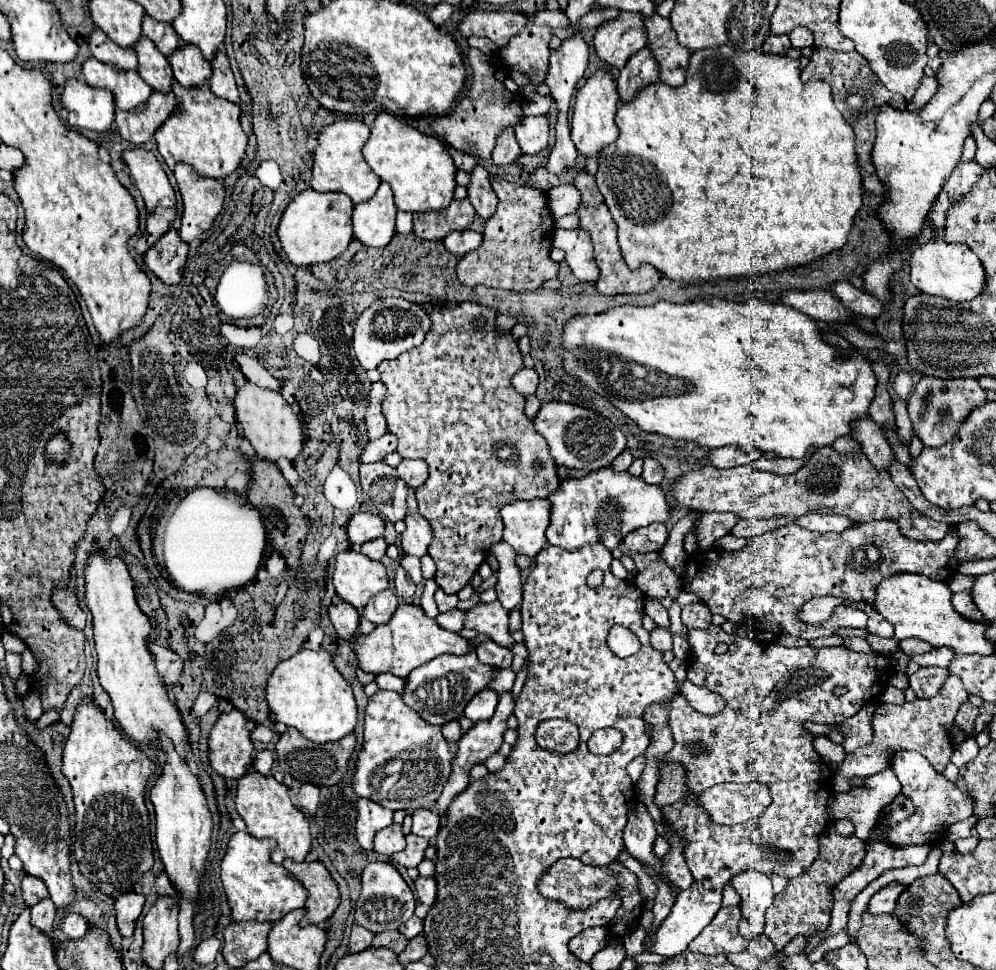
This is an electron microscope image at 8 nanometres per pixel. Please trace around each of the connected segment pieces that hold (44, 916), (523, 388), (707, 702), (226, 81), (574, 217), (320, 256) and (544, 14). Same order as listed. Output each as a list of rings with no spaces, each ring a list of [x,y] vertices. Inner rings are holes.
[[[41,899],[31,907],[31,921],[37,929],[41,929],[45,935],[51,937],[53,923],[55,923],[55,905],[49,899]]]
[[[529,367],[517,371],[513,377],[513,389],[523,397],[533,395],[537,389],[537,371],[529,369]]]
[[[683,681],[681,693],[685,693],[687,701],[692,708],[704,715],[716,715],[725,708],[725,701],[720,695],[709,693],[707,689],[701,689],[693,685],[691,681]]]
[[[223,51],[215,53],[215,57],[211,59],[211,69],[213,69],[213,75],[209,79],[211,91],[221,99],[239,103],[239,91],[237,91],[237,85],[233,79],[233,71],[231,71],[229,59]]]
[[[576,212],[555,220],[555,226],[560,229],[572,230],[577,228],[578,225],[579,225],[579,217]]]
[[[313,189],[301,191],[287,205],[277,227],[277,237],[289,261],[297,267],[311,267],[315,263],[325,263],[339,257],[353,239],[351,211],[353,203],[343,193],[317,193]]]
[[[547,9],[535,13],[535,15],[531,17],[531,21],[533,21],[535,25],[549,25],[549,27],[553,27],[553,29],[557,29],[557,27],[567,27],[567,25],[569,25],[569,19],[565,17],[563,11],[547,11]]]

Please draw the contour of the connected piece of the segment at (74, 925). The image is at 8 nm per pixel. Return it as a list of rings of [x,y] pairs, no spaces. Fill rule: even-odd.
[[[65,913],[65,917],[59,923],[59,929],[69,937],[69,939],[81,939],[87,933],[87,921],[79,913]]]

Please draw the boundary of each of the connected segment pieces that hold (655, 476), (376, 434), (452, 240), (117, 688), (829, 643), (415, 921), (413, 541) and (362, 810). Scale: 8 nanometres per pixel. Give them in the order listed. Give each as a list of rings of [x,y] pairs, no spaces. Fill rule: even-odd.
[[[646,457],[643,462],[642,478],[647,484],[659,485],[663,479],[663,468],[655,459]]]
[[[381,381],[371,385],[371,393],[369,393],[369,405],[365,411],[365,427],[367,427],[367,437],[371,439],[379,439],[387,433],[387,425],[385,425],[385,417],[381,413],[381,397],[385,395],[385,385]]]
[[[467,229],[467,231],[453,231],[453,233],[449,233],[443,239],[443,245],[453,255],[465,255],[465,253],[477,249],[479,241],[481,241],[481,233],[475,233],[475,231]]]
[[[95,547],[85,561],[85,605],[93,615],[99,683],[111,697],[117,723],[133,741],[147,747],[153,745],[161,733],[165,733],[173,741],[177,753],[185,757],[189,733],[175,701],[169,697],[165,685],[161,685],[161,679],[157,677],[155,661],[147,649],[151,625],[135,601],[127,565],[117,557],[103,555],[99,547]]]
[[[819,637],[819,639],[811,639],[809,641],[811,647],[837,647],[837,645],[843,645],[843,639],[841,637]]]
[[[415,915],[403,925],[403,929],[399,929],[399,933],[401,933],[403,937],[407,937],[407,939],[419,935],[421,931],[423,931],[423,921],[421,921],[419,917],[415,917]]]
[[[407,513],[405,517],[407,529],[401,533],[401,549],[405,555],[423,557],[427,555],[429,541],[433,539],[433,529],[429,529],[429,523],[419,513]]]
[[[357,799],[355,837],[363,849],[371,849],[375,833],[389,827],[389,823],[393,823],[393,811],[373,803],[371,799]]]

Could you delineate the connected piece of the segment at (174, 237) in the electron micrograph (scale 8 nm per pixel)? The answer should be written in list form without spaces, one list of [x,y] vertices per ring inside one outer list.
[[[169,229],[143,255],[147,267],[167,285],[177,285],[187,259],[187,243],[175,229]]]

